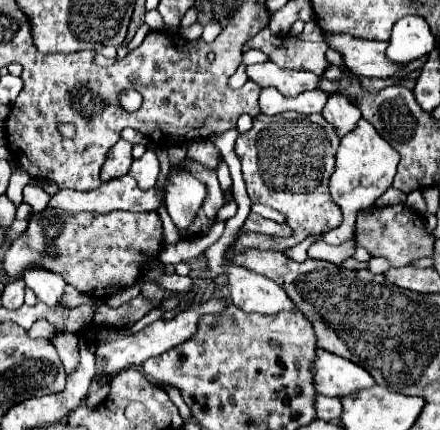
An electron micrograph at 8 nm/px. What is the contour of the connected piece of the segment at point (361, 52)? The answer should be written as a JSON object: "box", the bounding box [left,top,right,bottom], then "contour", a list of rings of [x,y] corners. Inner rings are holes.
{"box":[323,33,403,79],"contour":[[[323,33],[323,35],[329,49],[337,51],[343,57],[345,67],[359,77],[387,79],[403,69],[387,63],[385,57],[387,43],[383,41],[363,41],[347,33]]]}

